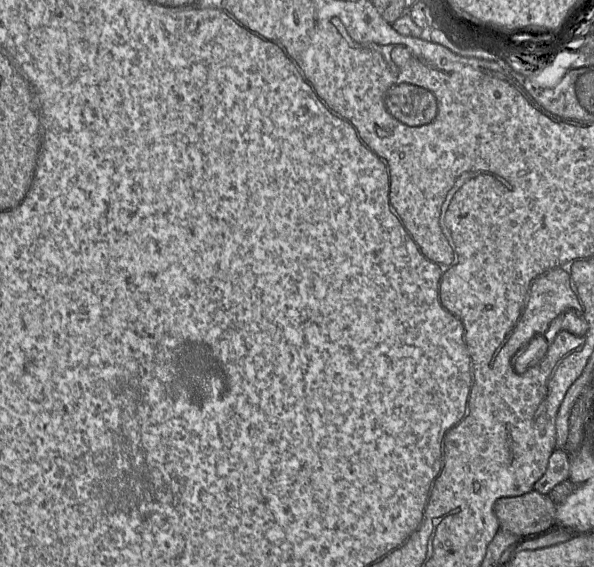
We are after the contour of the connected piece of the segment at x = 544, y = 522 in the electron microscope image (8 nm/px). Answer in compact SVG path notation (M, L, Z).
M534 490L517 497L503 497L494 504L494 513L498 519L501 531L514 535L535 534L552 527L558 519L555 518L556 506L548 495Z

